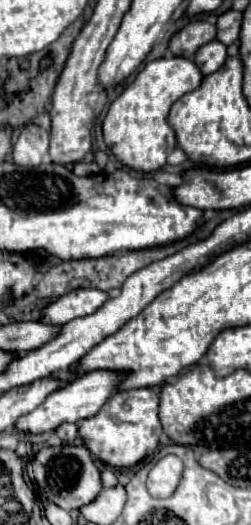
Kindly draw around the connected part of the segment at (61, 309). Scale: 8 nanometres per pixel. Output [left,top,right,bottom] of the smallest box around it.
[42,288,110,324]

